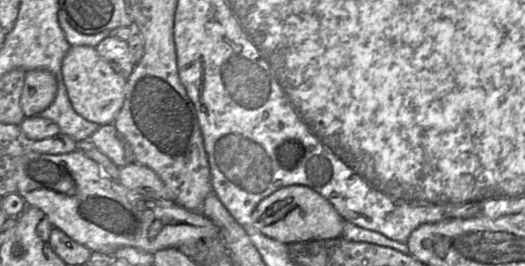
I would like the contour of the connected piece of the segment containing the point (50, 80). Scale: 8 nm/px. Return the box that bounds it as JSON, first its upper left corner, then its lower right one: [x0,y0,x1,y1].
[20,69,57,118]

